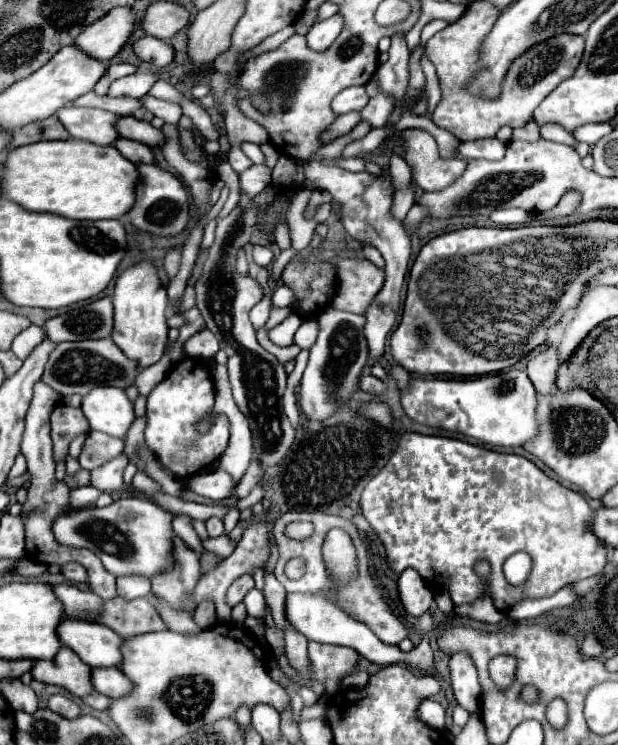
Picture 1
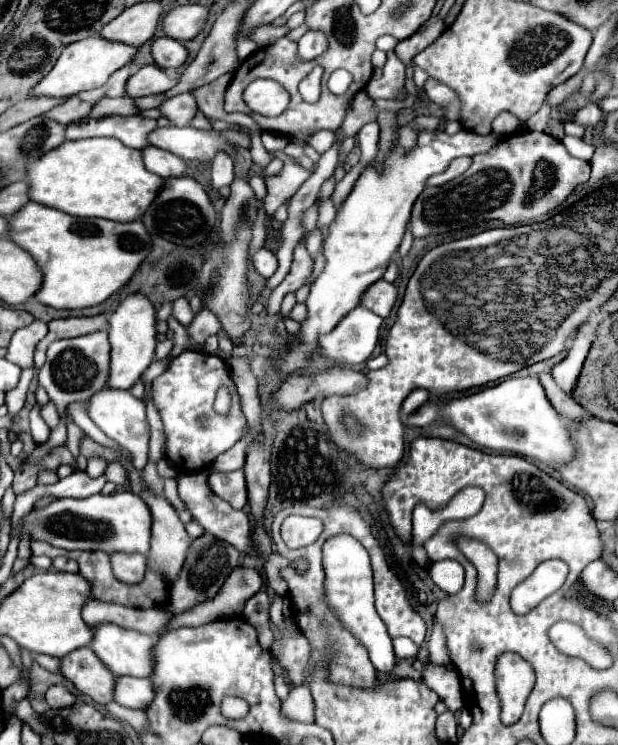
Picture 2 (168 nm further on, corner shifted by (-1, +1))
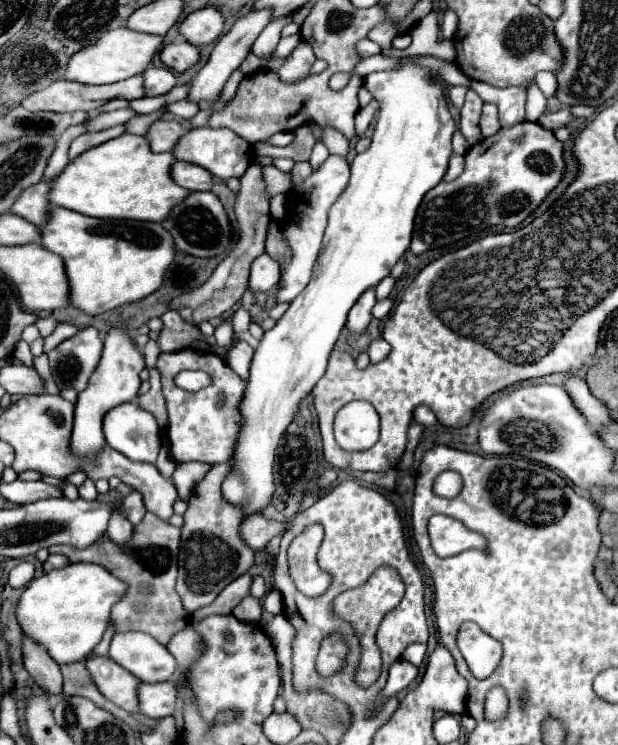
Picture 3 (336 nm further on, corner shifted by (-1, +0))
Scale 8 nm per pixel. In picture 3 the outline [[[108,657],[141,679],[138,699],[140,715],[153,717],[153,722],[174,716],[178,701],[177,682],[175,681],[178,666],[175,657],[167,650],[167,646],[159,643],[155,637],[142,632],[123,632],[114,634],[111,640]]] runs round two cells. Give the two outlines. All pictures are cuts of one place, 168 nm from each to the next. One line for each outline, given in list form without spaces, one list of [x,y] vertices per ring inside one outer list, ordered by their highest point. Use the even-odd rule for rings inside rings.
[[[142,632],[114,634],[108,657],[145,683],[175,681],[178,666],[167,646]]]
[[[176,681],[145,683],[139,686],[138,699],[140,715],[153,717],[153,722],[174,716],[178,701]]]

